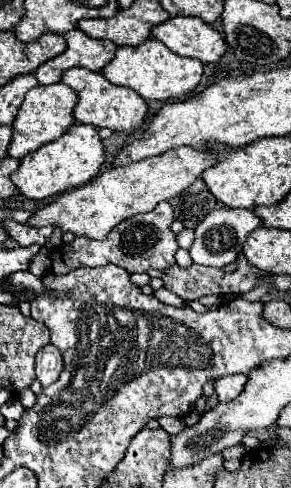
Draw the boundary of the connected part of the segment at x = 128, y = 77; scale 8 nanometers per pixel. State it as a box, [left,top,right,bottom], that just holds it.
[101,38,203,100]

